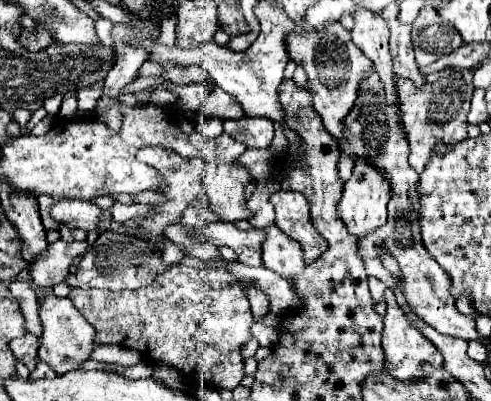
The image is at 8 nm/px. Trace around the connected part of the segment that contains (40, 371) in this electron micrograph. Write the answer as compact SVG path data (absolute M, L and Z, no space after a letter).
M38 362L38 366L34 368L34 372L30 372L32 380L42 380L42 378L54 378L56 372L46 364L46 362Z

